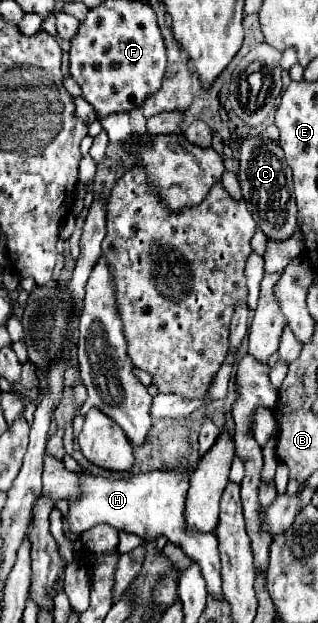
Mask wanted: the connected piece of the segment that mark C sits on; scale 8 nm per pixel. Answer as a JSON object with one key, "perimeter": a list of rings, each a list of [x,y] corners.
{"perimeter":[[[265,137],[241,139],[241,169],[239,169],[241,193],[247,199],[251,217],[257,221],[259,229],[277,243],[291,239],[297,231],[297,207],[293,197],[291,167],[285,163],[283,149]]]}

